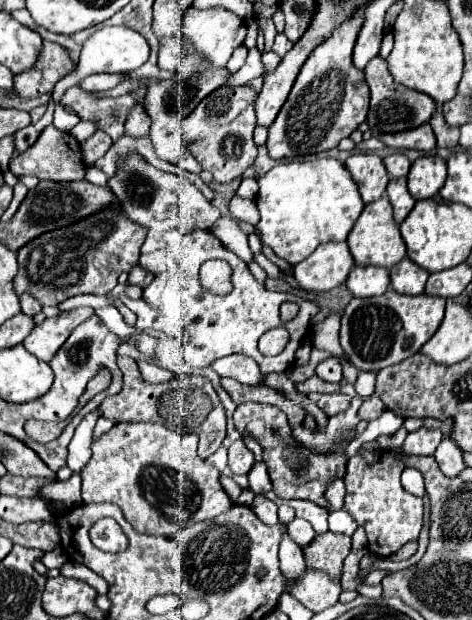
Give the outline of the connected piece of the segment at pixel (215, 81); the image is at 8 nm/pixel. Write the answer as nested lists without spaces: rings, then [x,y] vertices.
[[[198,60],[198,72],[194,76],[180,76],[180,80],[168,78],[164,82],[148,86],[144,106],[146,106],[148,116],[152,118],[150,140],[152,140],[152,146],[158,154],[158,158],[162,158],[166,162],[174,162],[174,166],[194,172],[194,174],[202,172],[202,166],[196,162],[196,158],[188,152],[186,144],[182,142],[182,118],[186,118],[204,96],[208,96],[212,90],[224,86],[226,76],[228,76],[226,68],[206,68],[206,64],[202,64],[202,60]]]

